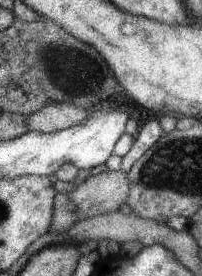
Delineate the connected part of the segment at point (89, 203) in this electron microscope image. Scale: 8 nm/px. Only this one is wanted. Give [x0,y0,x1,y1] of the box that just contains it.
[68,169,129,219]

